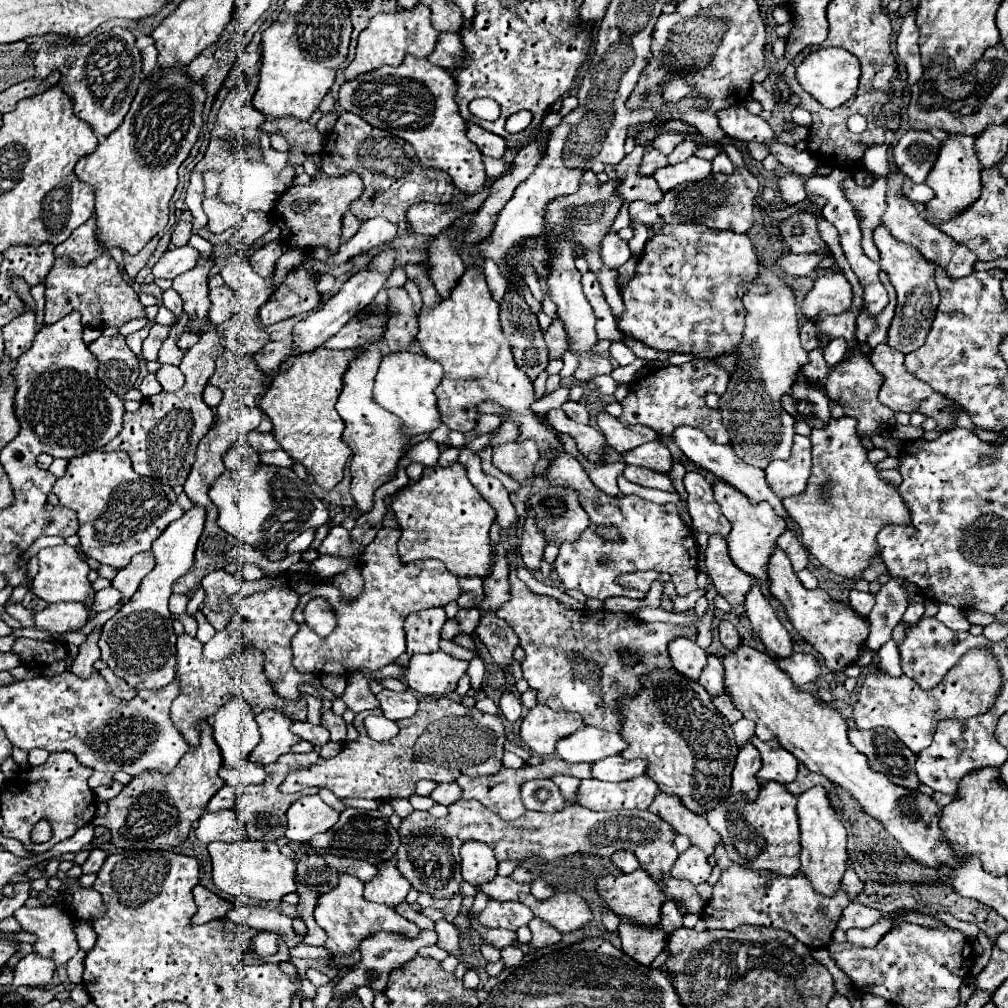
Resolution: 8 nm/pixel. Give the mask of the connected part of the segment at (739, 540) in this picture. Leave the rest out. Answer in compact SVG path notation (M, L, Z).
M717 482L713 486L715 492L715 500L721 506L721 512L725 514L725 518L731 524L731 532L727 536L727 546L729 546L729 556L735 562L737 568L741 568L745 574L753 576L759 586L761 592L765 596L771 596L769 586L769 576L767 576L767 564L769 558L775 550L775 542L779 538L779 534L787 528L787 522L783 518L779 518L773 508L769 508L769 504L749 504L749 500L745 500L745 496L741 496L741 492L737 492L735 488L731 488L725 482Z

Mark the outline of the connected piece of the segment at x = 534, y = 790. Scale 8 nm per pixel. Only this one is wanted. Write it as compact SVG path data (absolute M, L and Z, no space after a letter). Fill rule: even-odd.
M531 780L521 786L521 798L527 810L559 812L565 808L565 800L553 780Z

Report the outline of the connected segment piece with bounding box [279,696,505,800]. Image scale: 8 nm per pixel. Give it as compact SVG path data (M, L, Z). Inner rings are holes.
M425 696L419 700L419 708L411 718L397 720L399 734L387 742L375 742L367 736L363 718L369 715L381 716L380 708L377 710L366 710L355 716L355 728L359 732L359 738L353 742L345 742L343 750L335 758L319 758L313 766L293 770L287 774L285 782L279 786L281 792L301 792L303 788L327 788L331 790L337 798L369 798L369 800L393 800L393 798L409 798L413 796L413 788L419 780L433 780L433 782L455 782L461 774L465 776L491 776L497 774L503 764L503 742L505 742L505 732L503 732L503 720L501 716L491 716L481 710L465 708L459 702L447 700L443 696Z

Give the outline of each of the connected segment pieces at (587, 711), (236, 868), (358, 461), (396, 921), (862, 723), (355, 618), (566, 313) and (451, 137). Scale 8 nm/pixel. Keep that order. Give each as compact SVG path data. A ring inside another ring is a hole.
M515 568L509 576L511 582L511 600L497 614L503 618L513 632L517 634L521 648L525 650L525 660L521 664L523 678L537 692L537 702L547 704L551 710L565 710L581 714L587 726L595 726L607 732L621 732L621 712L617 710L617 702L625 696L637 696L641 692L641 676L655 672L657 668L669 670L667 646L675 638L697 638L697 630L693 624L647 624L639 620L635 614L625 612L607 612L607 610L567 610L551 596L533 594L517 576ZM619 650L631 650L641 656L641 662L629 670L619 660Z
M211 842L209 854L213 862L213 884L233 896L249 896L263 902L277 902L285 894L295 892L295 862L281 854L275 842Z
M381 340L369 344L365 348L365 352L353 360L349 364L349 370L343 378L345 386L341 390L341 396L337 400L337 412L345 422L345 430L343 430L343 440L349 444L349 448L353 450L353 458L351 458L351 496L355 498L355 504L361 512L369 512L373 508L373 494L375 490L393 480L395 472L397 472L397 462L401 458L401 448L405 446L405 438L401 436L401 432L397 432L401 420L397 420L397 416L393 416L391 412L385 412L385 408L381 408L375 400L373 400L373 380L381 362L381 350L379 350Z
M349 874L339 876L339 886L333 892L327 892L327 894L319 896L313 918L325 930L325 934L327 934L325 948L333 956L335 954L353 954L359 948L359 942L363 938L369 938L369 936L377 934L381 930L401 934L405 938L415 938L421 932L421 928L417 928L413 922L399 916L393 908L383 906L383 904L375 904L375 902L365 902L361 880L357 880Z
M977 650L965 652L957 666L947 672L945 680L937 684L933 690L919 688L907 676L893 678L889 674L881 674L873 670L859 692L859 700L855 706L855 724L859 730L873 730L873 728L891 728L901 742L919 754L931 744L933 728L945 718L973 718L985 714L993 708L999 692L1001 692L1001 666L995 660L993 652Z
M381 528L377 538L367 546L361 558L361 574L365 578L365 592L353 600L343 602L335 586L317 584L313 592L303 594L295 610L295 620L299 624L299 634L293 638L293 664L301 672L313 674L347 674L357 668L367 668L371 672L381 670L405 652L405 630L403 622L411 612L447 606L461 596L457 576L453 576L441 560L417 560L401 564L397 554L397 540L401 530ZM323 596L337 616L337 626L327 638L319 638L307 624L303 624L303 608L311 598Z
M551 238L549 242L551 242L551 248L553 248L553 260L551 260L551 274L547 278L547 286L549 286L551 300L557 304L557 314L563 320L571 352L579 356L579 366L577 366L573 376L583 384L583 382L589 382L595 376L609 374L613 370L613 366L611 366L609 358L597 356L595 350L593 350L593 346L599 340L597 332L595 332L595 314L593 314L593 308L587 302L583 288L581 288L581 272L575 268L573 244L569 244L569 240L561 240L561 238Z
M407 56L397 68L385 66L377 72L369 72L369 76L345 82L339 90L339 104L343 110L367 120L371 126L409 142L415 148L421 168L443 170L451 176L459 192L477 194L485 188L487 176L479 148L465 136L467 124L459 116L459 108L453 100L455 94L457 84L451 72L429 64L429 60Z

